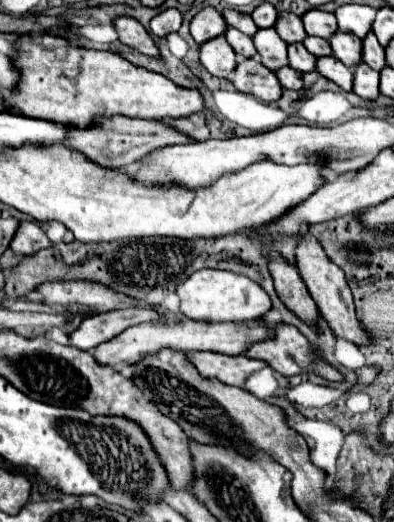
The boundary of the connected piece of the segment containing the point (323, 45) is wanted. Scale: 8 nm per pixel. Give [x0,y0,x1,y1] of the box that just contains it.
[304,36,332,58]

